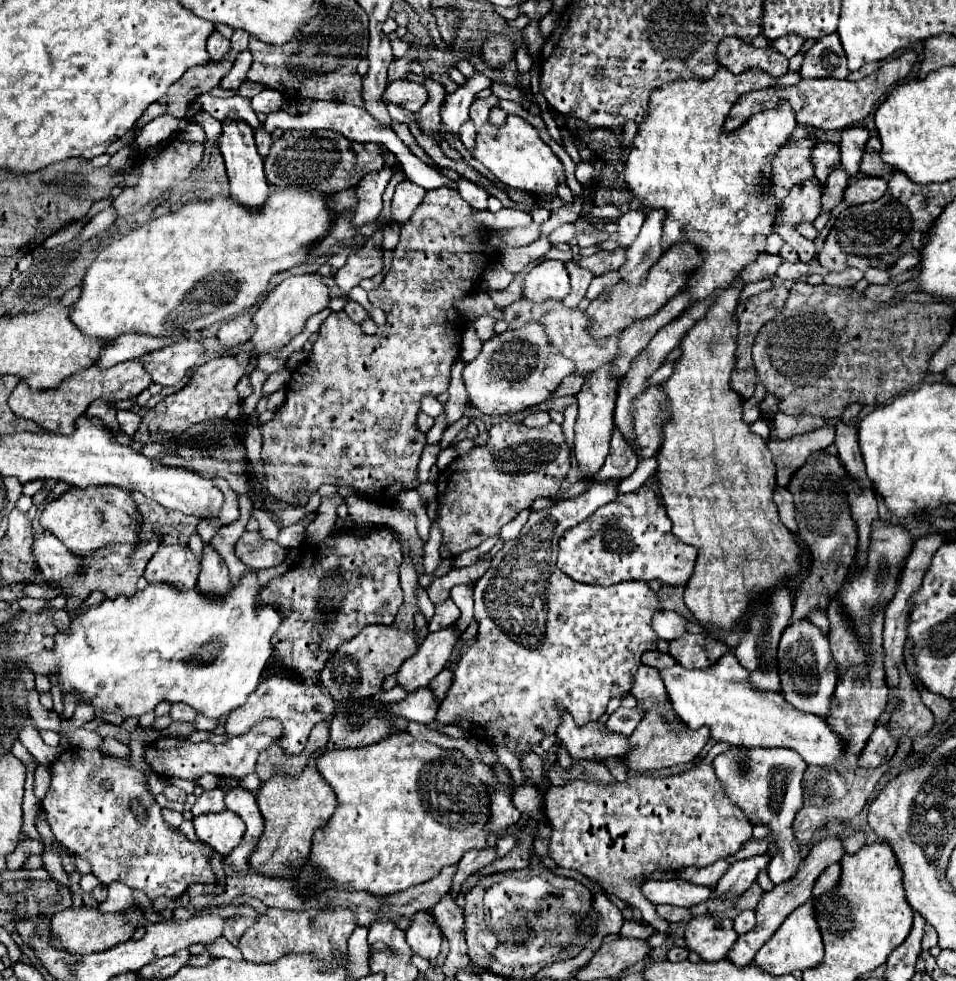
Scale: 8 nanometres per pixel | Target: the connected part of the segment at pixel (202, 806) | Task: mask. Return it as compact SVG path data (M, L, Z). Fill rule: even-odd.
M216 787L212 791L204 791L198 797L198 801L192 805L192 815L198 817L198 815L208 813L208 811L222 811L222 809L226 809L224 795L226 795L226 791L220 789L220 787Z

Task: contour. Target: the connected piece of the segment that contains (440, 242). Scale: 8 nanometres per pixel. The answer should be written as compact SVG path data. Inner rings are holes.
M448 187L428 191L428 195L418 205L418 209L412 213L412 217L402 225L400 241L398 241L398 245L394 249L394 257L392 257L392 263L390 263L390 269L388 269L384 281L376 289L370 291L370 303L380 307L388 317L386 327L378 327L378 335L374 335L374 337L364 335L360 325L356 325L344 310L332 311L330 317L320 325L318 341L312 347L312 357L306 363L302 363L300 367L294 369L296 373L292 373L292 379L290 379L290 383L286 387L284 405L274 413L272 421L268 421L268 423L264 423L260 427L260 433L262 433L262 457L260 459L264 463L264 483L266 483L268 493L274 499L294 505L302 493L312 495L314 491L318 491L320 485L332 484L350 485L356 491L358 497L364 497L364 499L370 499L370 501L376 501L376 503L382 503L382 505L390 505L390 503L394 503L394 499L402 491L418 487L416 467L418 467L418 461L420 461L420 453L422 453L422 449L426 445L426 433L422 433L416 427L416 415L420 411L420 399L422 399L424 393L442 393L442 391L448 389L450 367L454 365L456 357L460 355L460 341L462 341L462 331L464 331L464 325L466 325L466 321L460 319L458 311L452 307L452 301L470 295L476 281L482 279L482 275L486 271L486 265L492 265L492 259L498 259L496 249L488 243L488 231L474 221L474 213L476 211L456 191L452 191Z

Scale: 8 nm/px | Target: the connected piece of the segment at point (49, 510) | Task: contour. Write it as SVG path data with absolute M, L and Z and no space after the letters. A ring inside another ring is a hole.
M72 487L44 507L40 525L44 531L50 531L54 537L58 537L74 555L82 557L112 543L128 543L134 547L138 541L136 505L130 493L122 491L120 487Z

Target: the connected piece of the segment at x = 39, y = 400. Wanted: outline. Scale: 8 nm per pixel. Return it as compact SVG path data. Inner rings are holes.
M136 359L126 361L126 363L118 363L110 369L98 369L98 367L92 365L92 367L84 369L82 373L76 373L76 375L68 377L56 391L30 391L30 387L26 387L26 383L20 381L16 385L16 389L12 391L12 395L8 399L8 405L18 417L34 421L44 431L68 435L70 431L74 431L74 421L80 415L84 415L84 411L88 409L88 405L94 399L106 399L106 401L134 399L144 389L148 389L150 383L152 383L152 377L146 375L144 367Z

